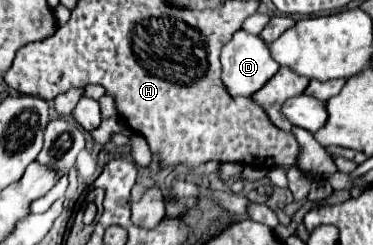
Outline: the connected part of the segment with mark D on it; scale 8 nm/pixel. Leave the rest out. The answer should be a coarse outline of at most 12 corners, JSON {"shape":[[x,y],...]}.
{"shape":[[237,31],[221,53],[231,97],[251,97],[279,69],[269,47]]}

